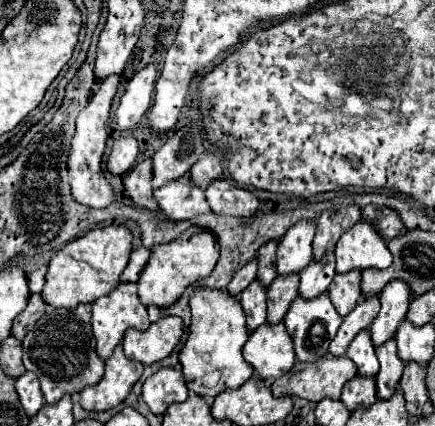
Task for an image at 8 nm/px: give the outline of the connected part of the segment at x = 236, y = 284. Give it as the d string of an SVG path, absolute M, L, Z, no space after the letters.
M256 260L248 262L248 266L244 266L244 268L230 280L230 284L226 286L226 292L228 292L230 296L238 296L242 290L246 290L246 288L250 286L250 282L256 278L256 268L258 268Z

